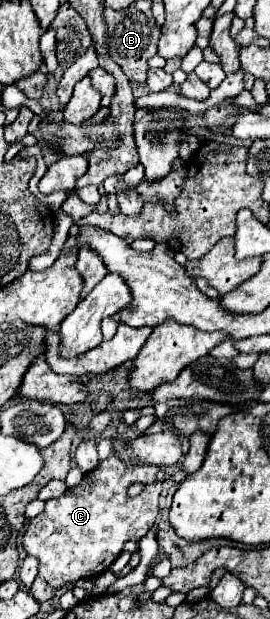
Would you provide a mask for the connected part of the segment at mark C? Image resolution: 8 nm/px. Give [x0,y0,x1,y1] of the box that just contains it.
[22,452,162,602]

